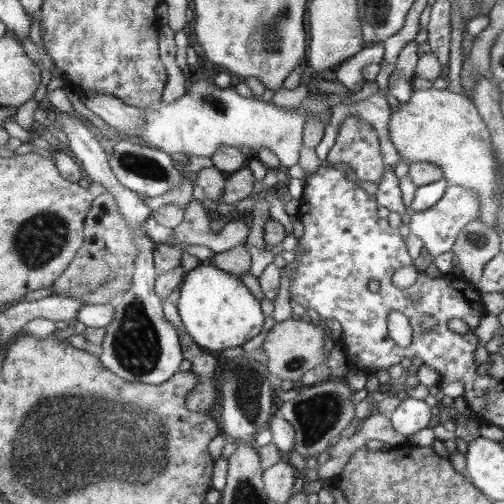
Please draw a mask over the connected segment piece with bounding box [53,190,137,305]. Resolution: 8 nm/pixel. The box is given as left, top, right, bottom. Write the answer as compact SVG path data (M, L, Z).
M105 190L90 205L84 220L82 247L68 269L54 282L53 295L76 297L88 305L115 302L131 288L136 256L132 230L118 212L114 196Z

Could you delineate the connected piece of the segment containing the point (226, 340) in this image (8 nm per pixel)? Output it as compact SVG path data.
M199 264L184 276L178 288L178 311L184 330L198 346L217 353L228 347L241 347L262 332L265 322L261 304L239 276L214 266Z

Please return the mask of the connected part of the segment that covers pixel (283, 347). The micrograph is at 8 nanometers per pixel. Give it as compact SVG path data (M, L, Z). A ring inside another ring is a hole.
M293 319L276 322L272 326L272 330L266 334L266 339L261 345L268 358L267 369L272 376L276 376L282 381L291 380L300 386L304 373L326 362L327 353L324 352L326 332L316 321L310 324Z

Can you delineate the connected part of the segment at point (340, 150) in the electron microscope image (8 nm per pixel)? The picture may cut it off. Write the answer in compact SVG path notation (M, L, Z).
M358 116L344 119L326 160L333 166L350 168L360 181L382 181L384 161L376 130Z

